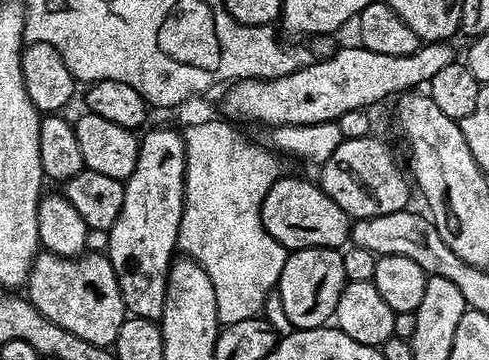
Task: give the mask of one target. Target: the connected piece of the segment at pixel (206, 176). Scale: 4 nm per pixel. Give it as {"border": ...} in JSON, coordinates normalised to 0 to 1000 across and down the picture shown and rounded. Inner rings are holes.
{"border":[[[460,331],[421,333],[415,344],[397,344],[378,358],[380,481],[376,483],[376,561],[372,603],[364,642],[364,689],[391,722],[421,753],[434,772],[434,794],[442,806],[442,861],[448,903],[474,894],[499,894],[507,883],[528,878],[542,850],[544,831],[569,797],[573,750],[581,750],[581,728],[589,692],[548,639],[540,639],[536,614],[536,564],[540,539],[556,528],[556,517],[579,486],[577,456],[544,411],[517,400],[503,378],[485,367],[476,342]]]}

